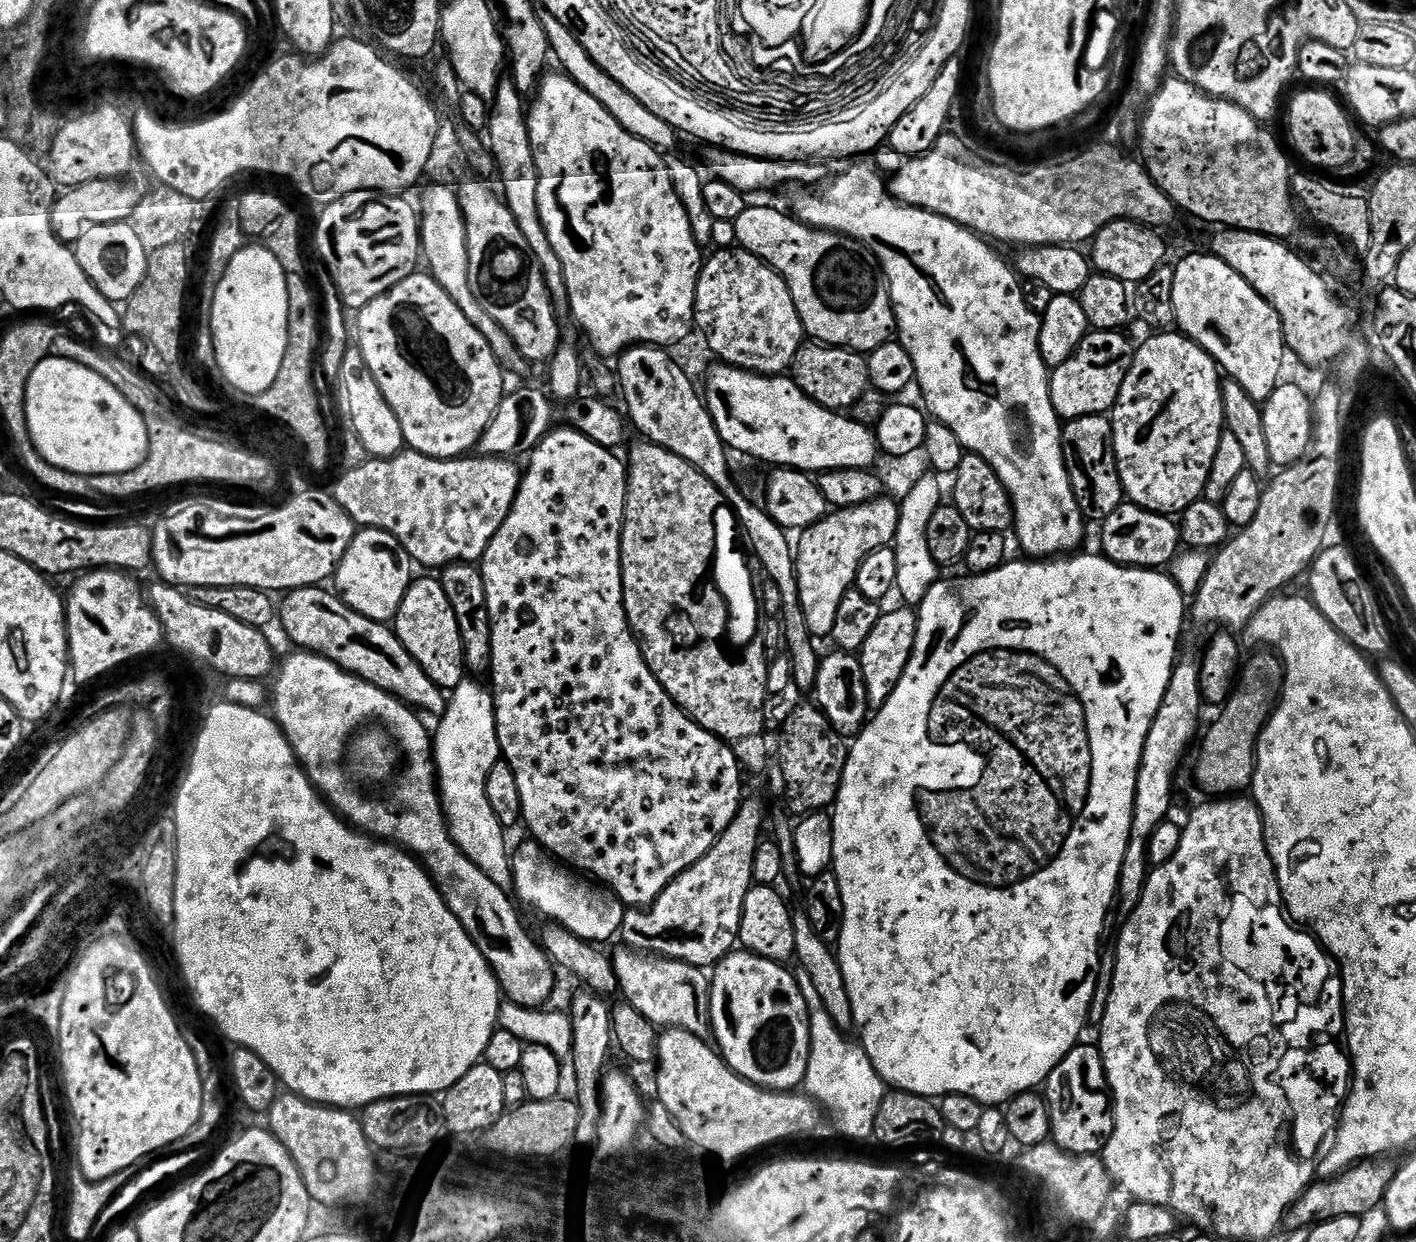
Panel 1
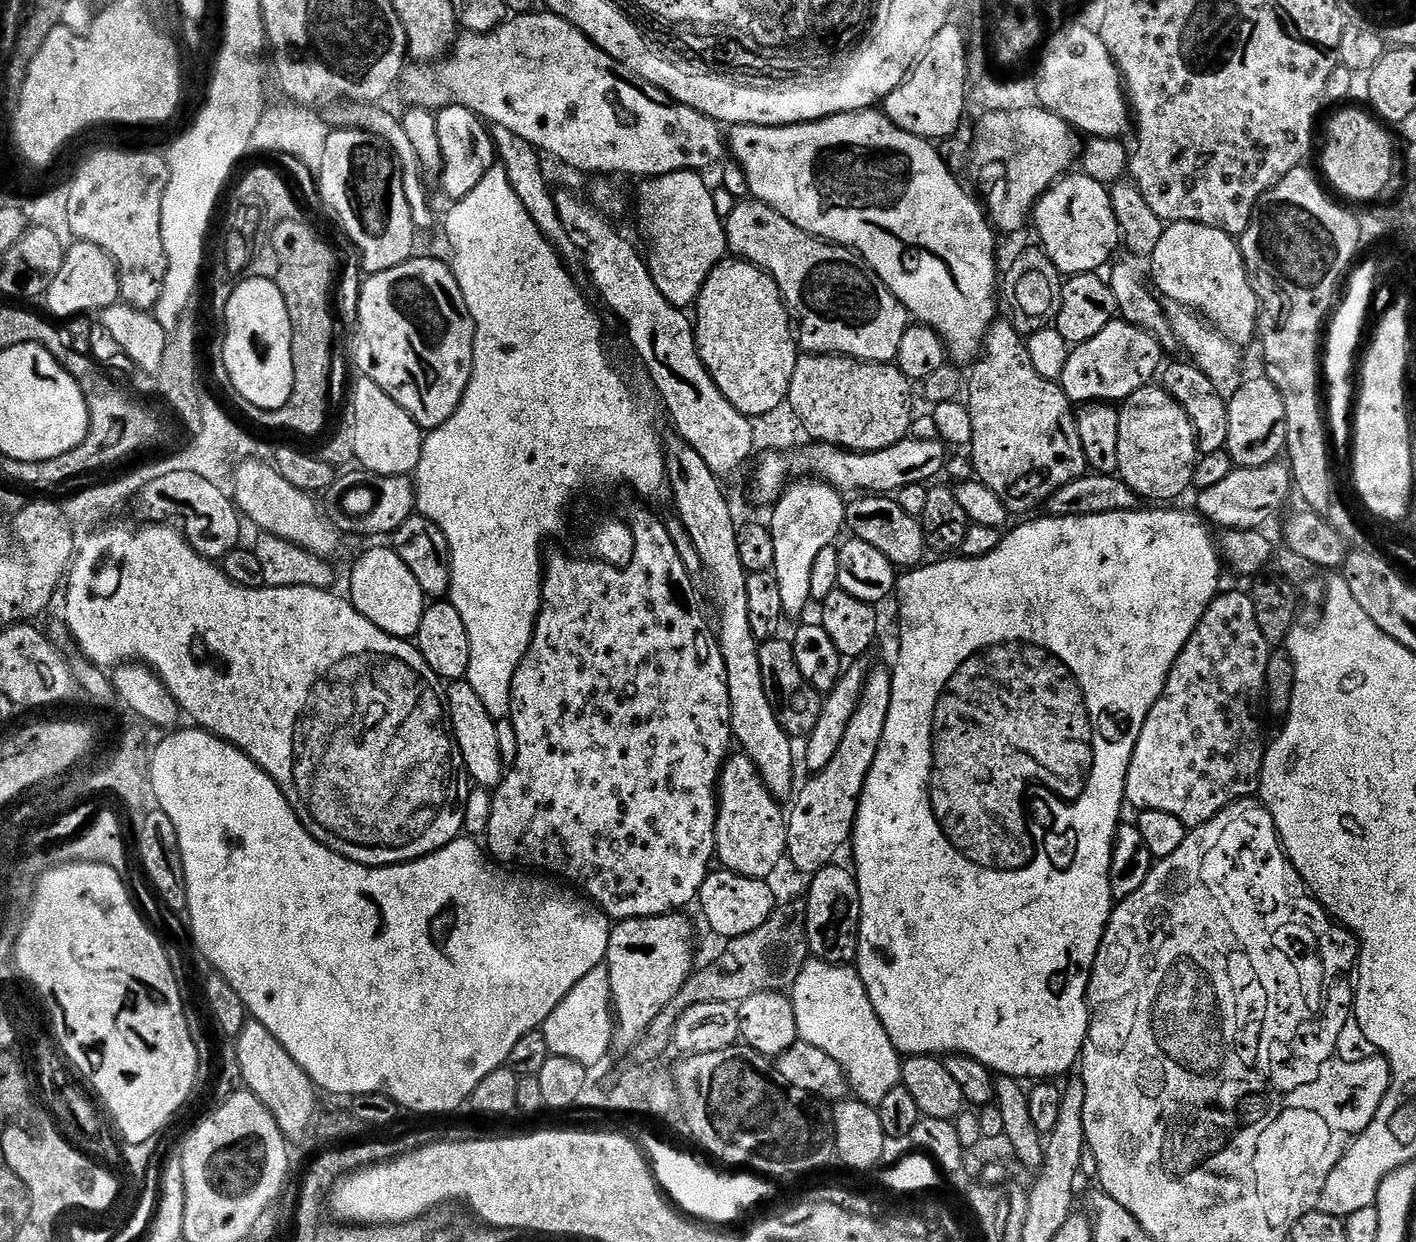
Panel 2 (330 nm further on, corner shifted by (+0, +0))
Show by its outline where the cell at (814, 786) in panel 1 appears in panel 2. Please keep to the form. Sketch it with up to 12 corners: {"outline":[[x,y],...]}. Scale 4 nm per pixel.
{"outline":[[791,639],[760,644],[778,726],[806,738],[824,696],[802,678]]}

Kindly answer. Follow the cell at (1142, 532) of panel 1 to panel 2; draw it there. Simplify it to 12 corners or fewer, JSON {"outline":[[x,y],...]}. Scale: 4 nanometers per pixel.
{"outline":[[1283,463],[1233,467],[1195,493],[1220,530],[1260,530],[1293,495]]}

